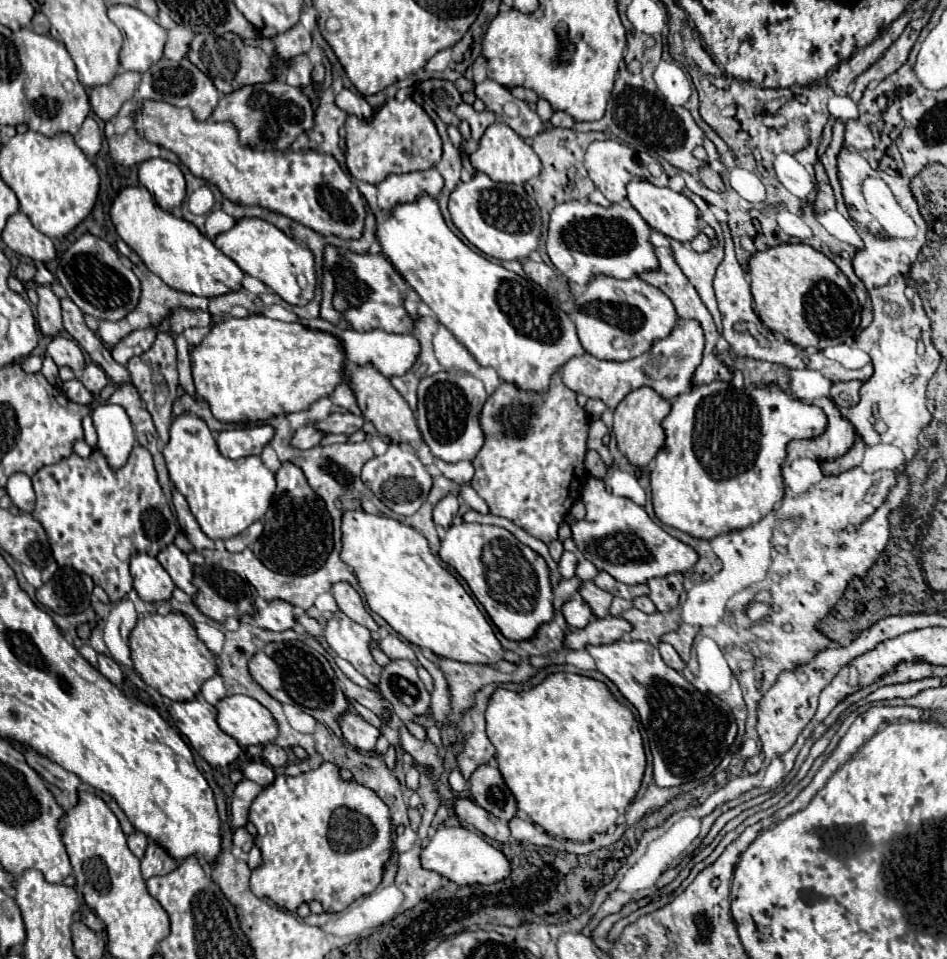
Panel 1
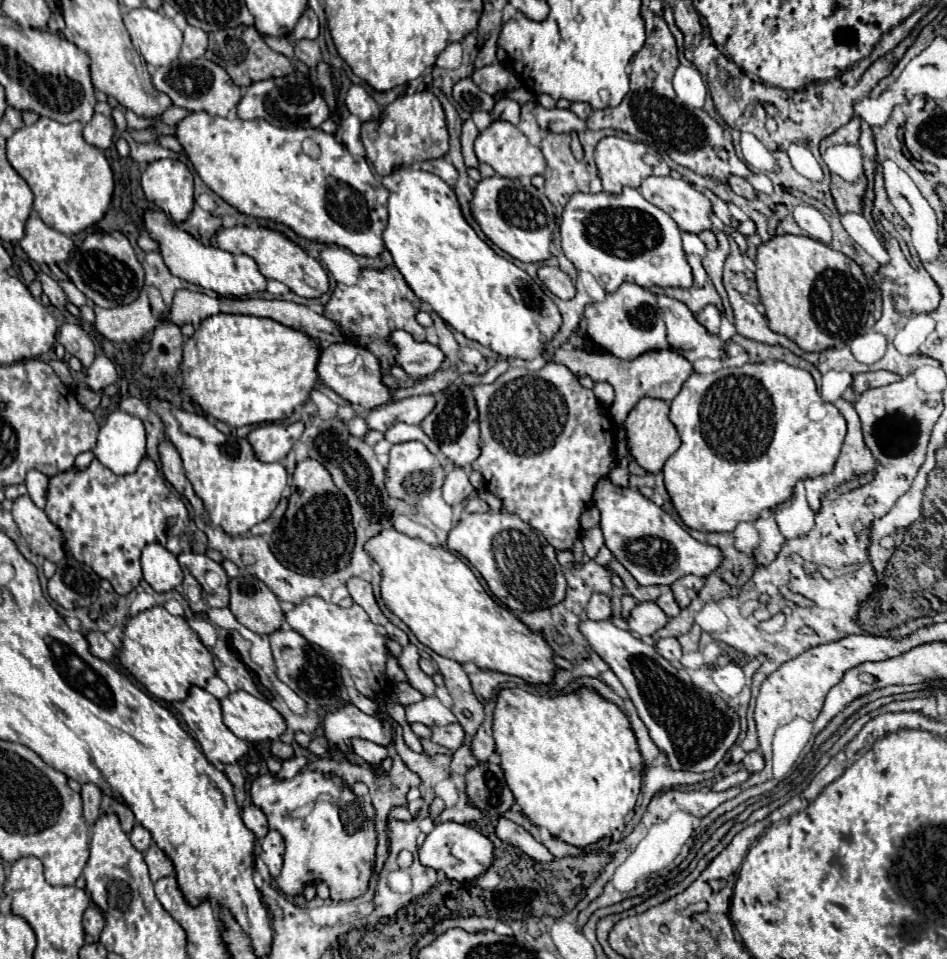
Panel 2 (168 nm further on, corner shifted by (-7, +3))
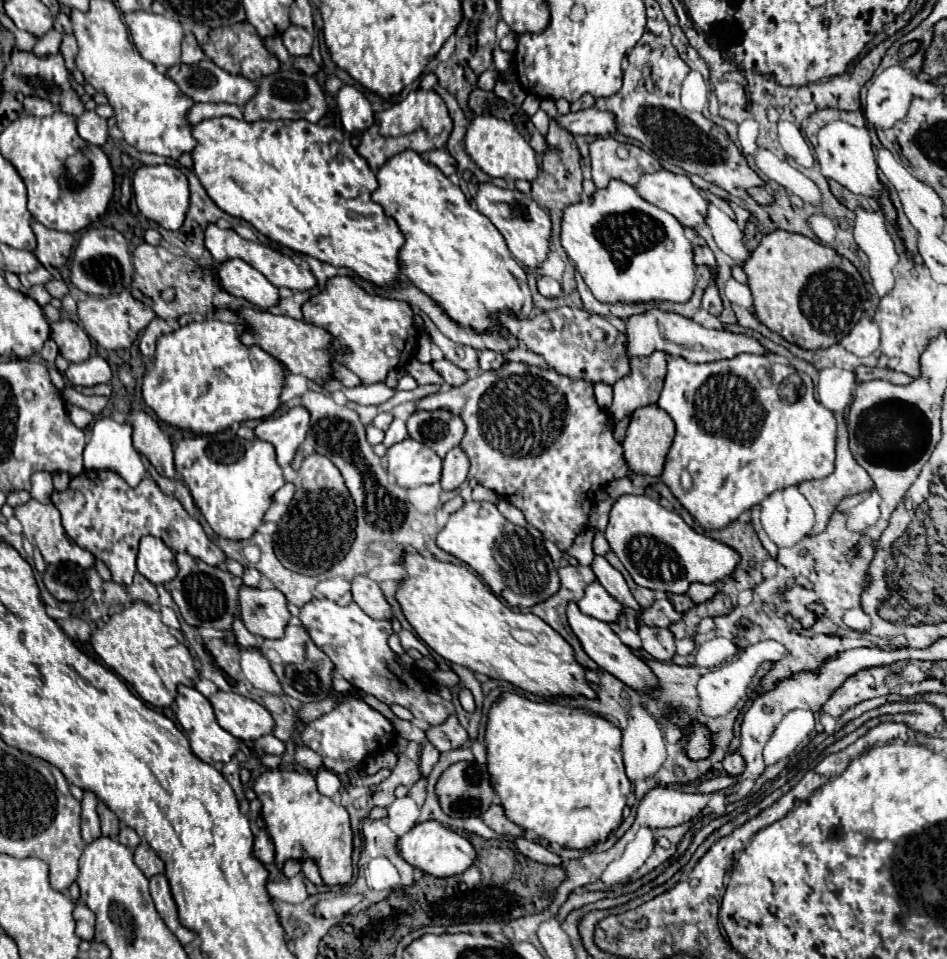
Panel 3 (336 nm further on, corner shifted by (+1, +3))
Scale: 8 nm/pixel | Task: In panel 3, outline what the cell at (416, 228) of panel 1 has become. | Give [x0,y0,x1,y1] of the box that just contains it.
[372,150,532,334]

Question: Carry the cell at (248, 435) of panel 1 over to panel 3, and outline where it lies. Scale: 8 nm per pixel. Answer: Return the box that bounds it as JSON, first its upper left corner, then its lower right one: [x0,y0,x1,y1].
[254,406,310,466]

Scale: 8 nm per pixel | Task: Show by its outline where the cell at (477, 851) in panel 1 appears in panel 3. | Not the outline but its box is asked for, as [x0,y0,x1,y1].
[398,820,476,878]

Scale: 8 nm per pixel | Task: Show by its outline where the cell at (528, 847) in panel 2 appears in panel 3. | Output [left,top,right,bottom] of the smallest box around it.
[514,838,562,866]

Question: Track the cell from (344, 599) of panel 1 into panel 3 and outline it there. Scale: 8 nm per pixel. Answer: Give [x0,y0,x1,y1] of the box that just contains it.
[352,576,392,618]

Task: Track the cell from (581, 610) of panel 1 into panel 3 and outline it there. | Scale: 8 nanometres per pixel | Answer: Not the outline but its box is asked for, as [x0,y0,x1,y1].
[578,580,624,624]

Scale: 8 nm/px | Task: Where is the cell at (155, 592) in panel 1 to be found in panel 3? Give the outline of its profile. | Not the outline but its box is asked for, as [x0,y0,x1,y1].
[138,536,178,584]

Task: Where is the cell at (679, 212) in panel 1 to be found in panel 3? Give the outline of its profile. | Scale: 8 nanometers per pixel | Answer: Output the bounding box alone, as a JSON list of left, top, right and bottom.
[636,168,708,228]

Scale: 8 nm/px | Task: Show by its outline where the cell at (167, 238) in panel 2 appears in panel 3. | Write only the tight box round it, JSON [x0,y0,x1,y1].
[214,260,280,310]

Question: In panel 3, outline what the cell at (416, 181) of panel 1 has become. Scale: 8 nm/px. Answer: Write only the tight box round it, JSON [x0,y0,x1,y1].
[428,150,456,176]

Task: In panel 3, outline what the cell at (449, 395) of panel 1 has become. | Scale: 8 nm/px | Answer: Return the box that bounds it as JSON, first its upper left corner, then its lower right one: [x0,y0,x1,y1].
[406,410,464,458]

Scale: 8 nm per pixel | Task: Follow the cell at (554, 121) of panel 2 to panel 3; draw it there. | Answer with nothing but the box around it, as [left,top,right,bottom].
[556,108,618,136]

